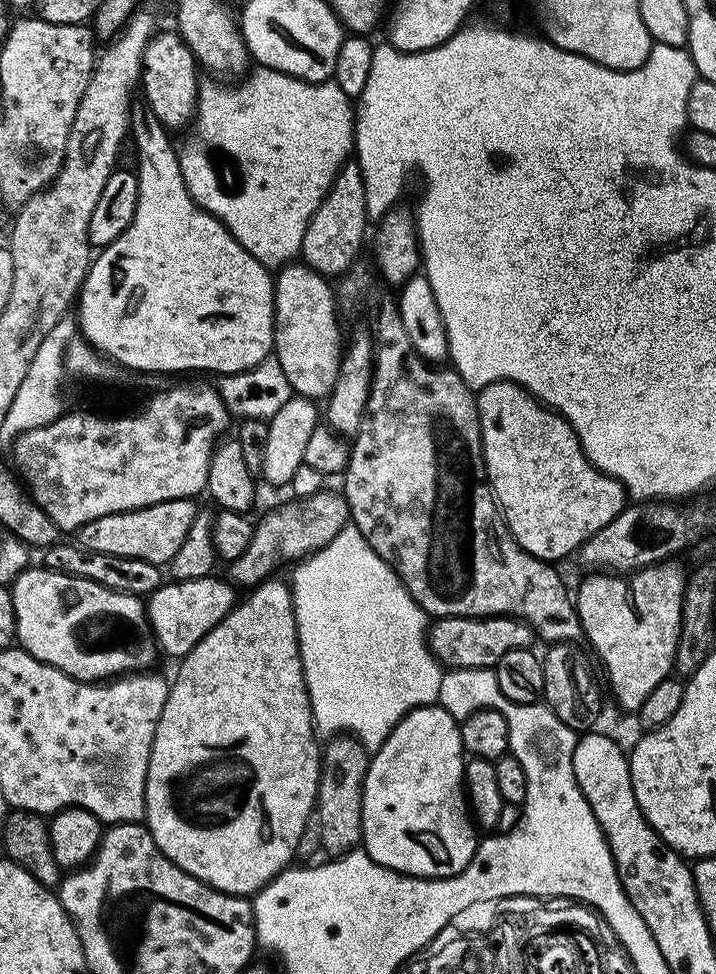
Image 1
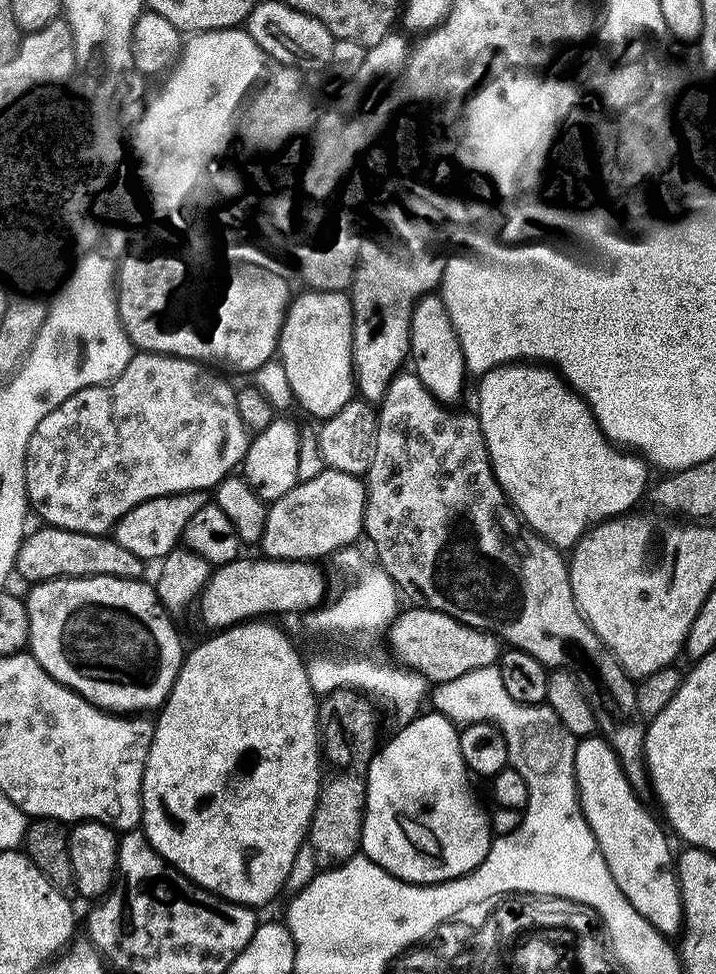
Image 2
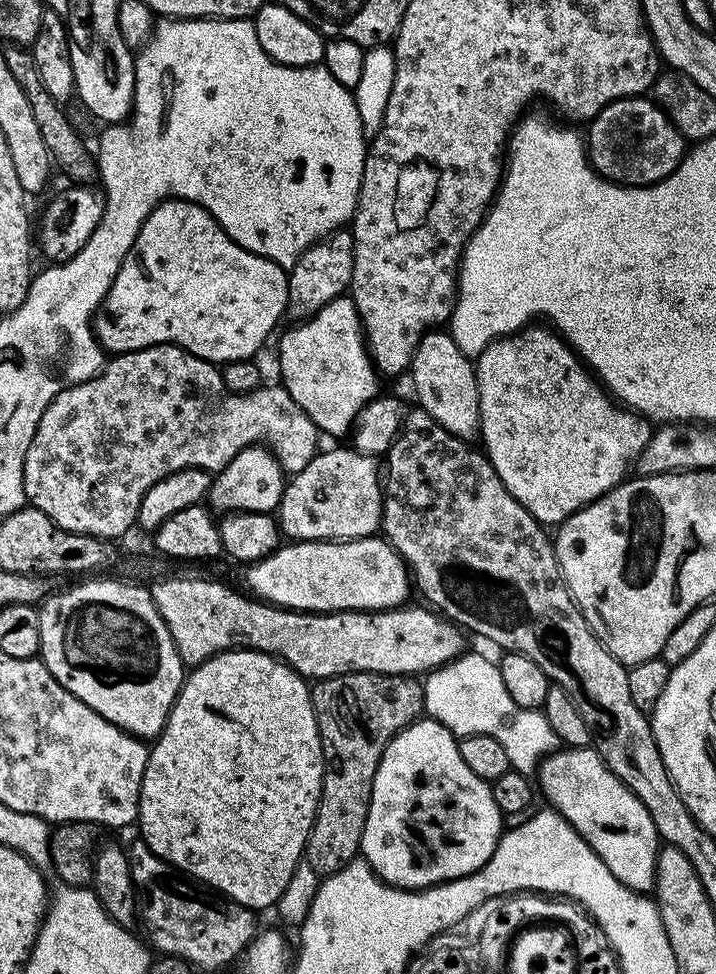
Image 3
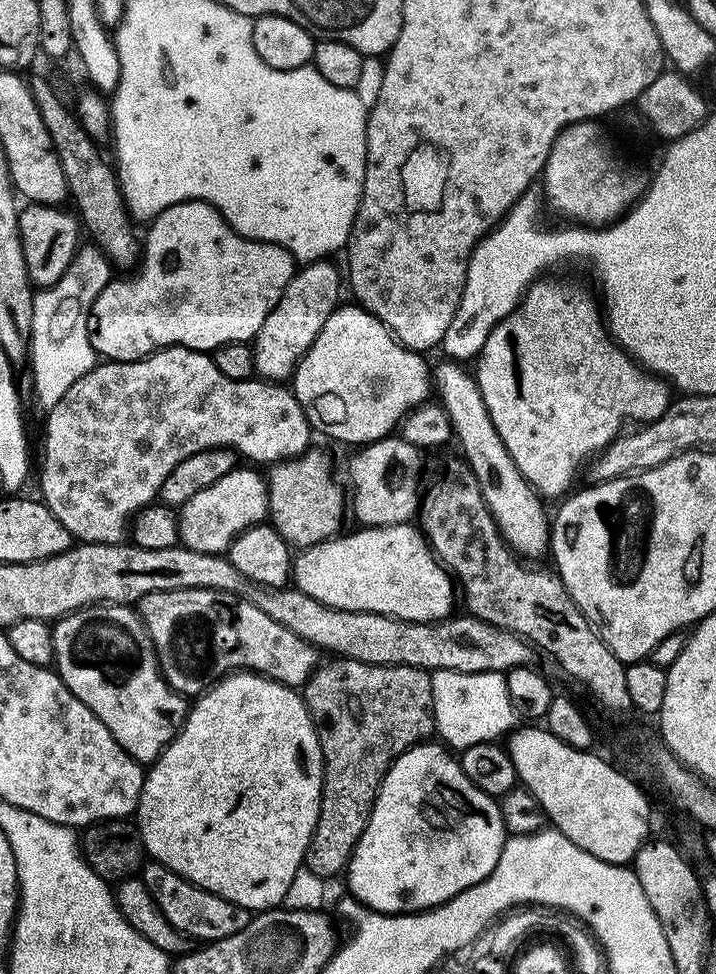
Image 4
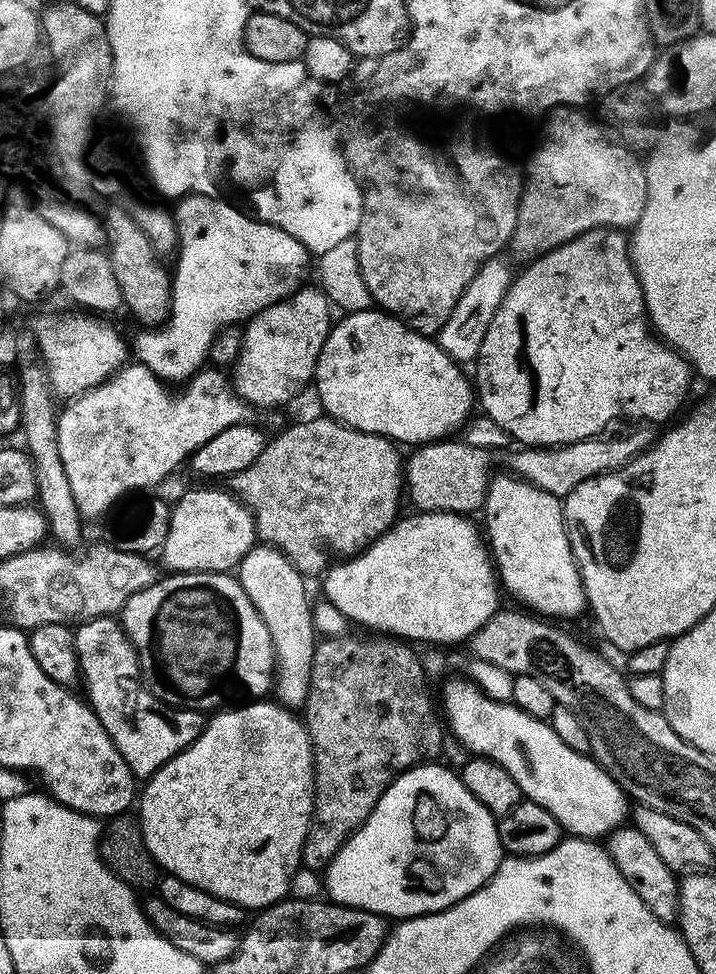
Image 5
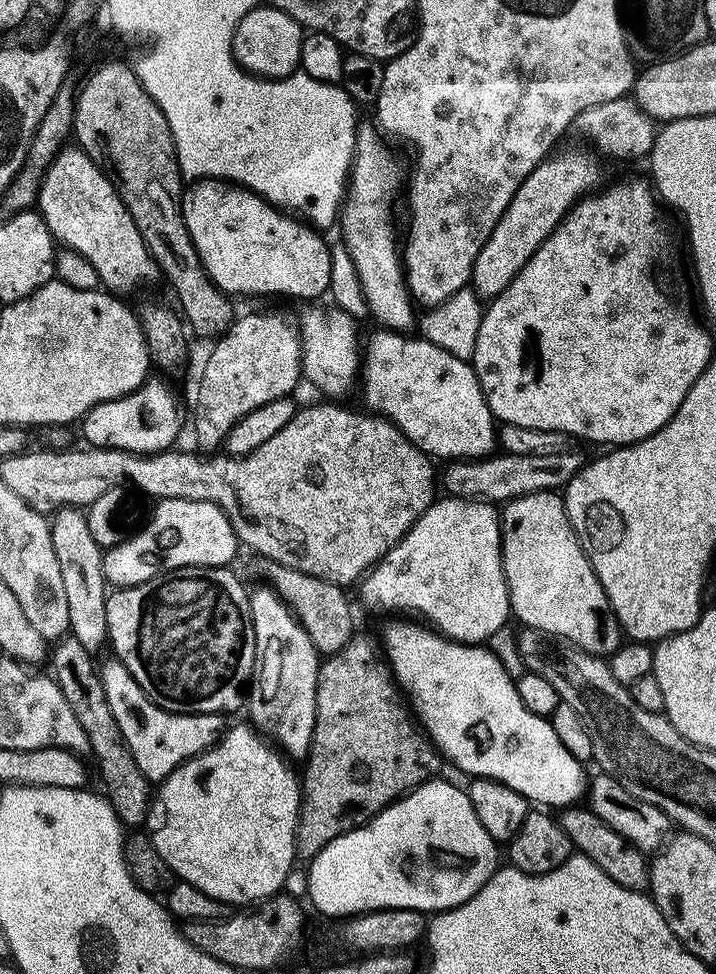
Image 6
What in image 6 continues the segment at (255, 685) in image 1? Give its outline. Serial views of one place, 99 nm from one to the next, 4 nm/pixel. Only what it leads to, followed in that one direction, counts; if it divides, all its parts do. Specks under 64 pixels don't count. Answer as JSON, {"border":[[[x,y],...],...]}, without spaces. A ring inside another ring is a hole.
{"border":[[[247,723],[244,724],[236,724],[233,728],[231,725],[208,751],[201,752],[199,756],[190,757],[186,763],[177,766],[165,780],[159,781],[152,802],[148,805],[146,821],[146,835],[151,840],[154,850],[158,850],[158,854],[162,854],[166,866],[170,866],[173,877],[179,878],[183,883],[194,886],[198,890],[202,890],[202,894],[210,894],[210,898],[220,900],[229,906],[251,906],[277,895],[283,889],[286,874],[290,874],[290,870],[298,860],[296,855],[296,823],[300,817],[302,784],[298,779],[297,769],[295,772],[291,768],[293,765],[255,728]]]}

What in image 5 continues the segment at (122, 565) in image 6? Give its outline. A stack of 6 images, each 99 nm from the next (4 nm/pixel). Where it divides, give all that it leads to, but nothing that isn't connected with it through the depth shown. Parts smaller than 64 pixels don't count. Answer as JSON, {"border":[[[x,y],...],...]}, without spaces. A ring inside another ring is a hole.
{"border":[[[196,488],[174,504],[162,549],[168,570],[173,573],[231,573],[242,557],[257,547],[256,524],[252,521],[248,505],[239,496],[221,488]]]}

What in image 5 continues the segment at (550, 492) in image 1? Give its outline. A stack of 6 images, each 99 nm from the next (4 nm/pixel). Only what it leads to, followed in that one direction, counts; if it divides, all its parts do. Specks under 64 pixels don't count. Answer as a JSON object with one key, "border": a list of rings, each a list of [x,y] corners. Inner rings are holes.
{"border":[[[606,227],[592,228],[544,256],[533,259],[524,273],[517,275],[508,286],[508,293],[502,298],[486,334],[482,338],[480,354],[474,361],[474,388],[478,393],[478,404],[483,415],[489,416],[494,422],[509,433],[511,439],[520,446],[534,448],[550,448],[557,444],[578,442],[587,436],[599,436],[611,420],[619,416],[629,416],[632,422],[656,422],[652,420],[671,421],[677,415],[680,403],[688,396],[688,383],[694,380],[694,373],[687,360],[675,348],[665,344],[655,335],[648,323],[648,313],[644,311],[644,291],[632,268],[630,240],[623,231],[609,230]]]}

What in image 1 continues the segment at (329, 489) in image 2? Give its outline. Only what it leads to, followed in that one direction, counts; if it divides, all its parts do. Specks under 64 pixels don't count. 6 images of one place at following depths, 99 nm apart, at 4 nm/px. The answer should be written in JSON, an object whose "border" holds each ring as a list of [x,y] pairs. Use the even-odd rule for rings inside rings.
{"border":[[[321,490],[309,496],[301,495],[300,500],[288,500],[285,504],[278,505],[273,512],[266,513],[260,521],[257,519],[252,530],[250,546],[246,546],[246,550],[238,559],[227,565],[227,575],[231,583],[236,586],[242,584],[246,590],[251,589],[269,579],[275,573],[272,571],[283,560],[299,562],[329,544],[349,523],[350,517],[348,503],[344,501],[343,495],[339,491],[328,491]]]}

